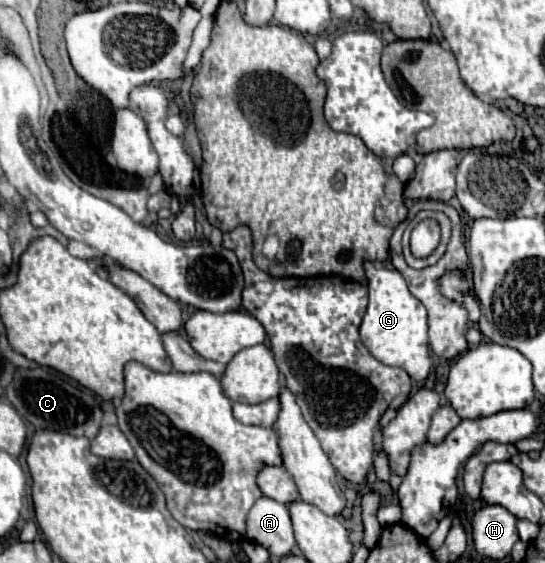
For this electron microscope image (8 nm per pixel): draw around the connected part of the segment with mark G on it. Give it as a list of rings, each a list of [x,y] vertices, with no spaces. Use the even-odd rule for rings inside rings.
[[[366,262],[364,270],[370,290],[368,310],[360,324],[360,338],[364,346],[382,364],[404,368],[410,374],[410,378],[424,380],[432,366],[428,356],[428,324],[424,304],[410,294],[398,270],[382,268],[372,262]]]

